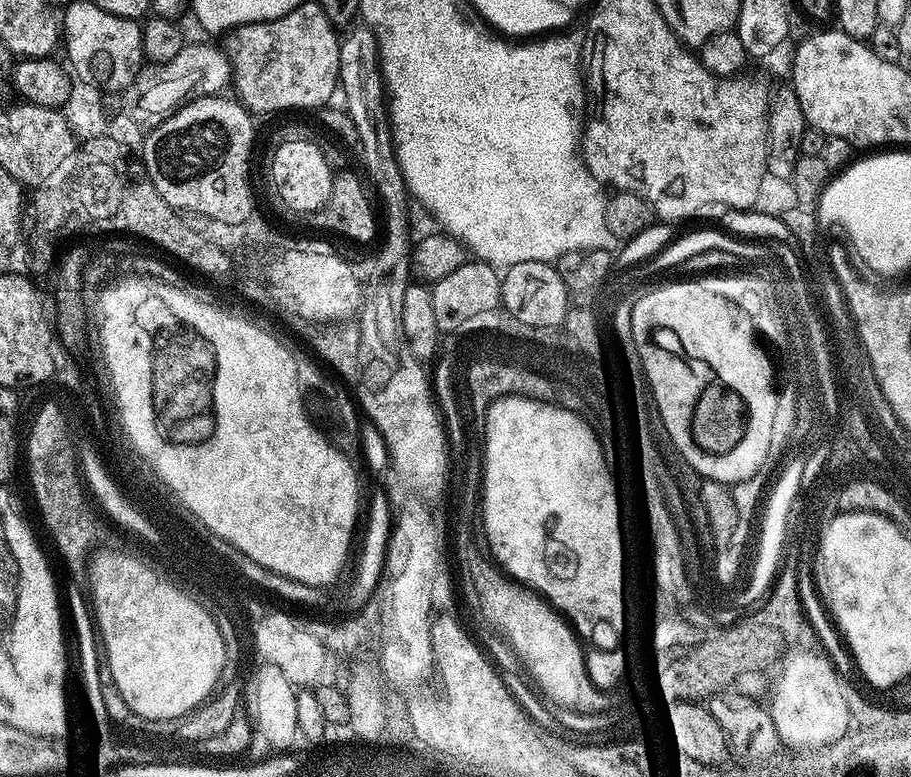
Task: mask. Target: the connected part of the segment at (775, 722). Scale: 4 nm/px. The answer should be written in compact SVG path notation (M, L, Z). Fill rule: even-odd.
M802 654L791 657L784 665L784 673L776 684L776 693L772 696L772 715L770 721L780 736L780 743L786 748L790 744L799 745L806 750L815 750L815 746L830 746L846 734L846 724L850 723L845 711L846 701L841 699L837 688L837 665L832 665L821 654Z

